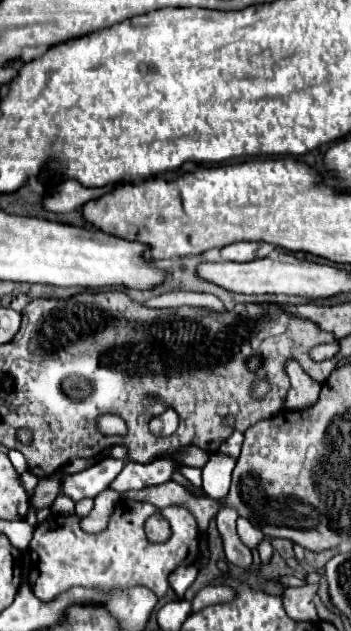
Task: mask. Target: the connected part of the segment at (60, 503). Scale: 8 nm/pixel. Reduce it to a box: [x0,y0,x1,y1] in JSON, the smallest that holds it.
[52,494,74,514]

